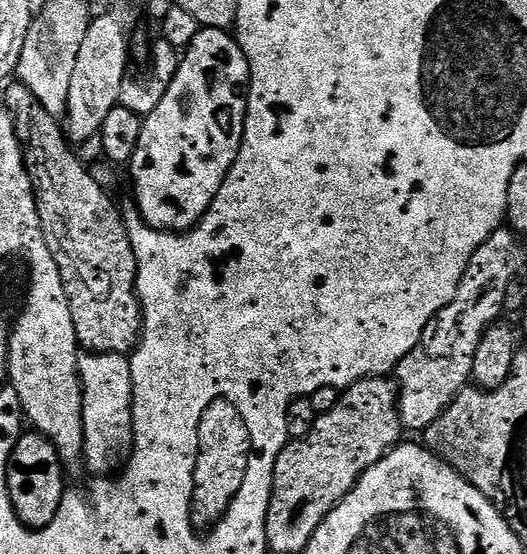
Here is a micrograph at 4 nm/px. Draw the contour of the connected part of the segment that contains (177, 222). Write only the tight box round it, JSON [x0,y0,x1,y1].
[130,28,252,232]

